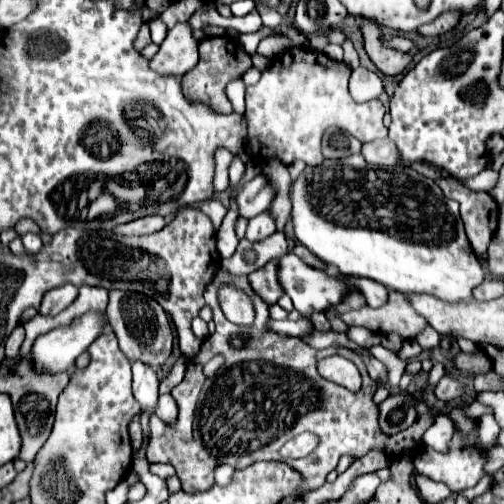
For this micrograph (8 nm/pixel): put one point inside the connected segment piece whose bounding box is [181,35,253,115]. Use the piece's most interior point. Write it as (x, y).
(222, 59)

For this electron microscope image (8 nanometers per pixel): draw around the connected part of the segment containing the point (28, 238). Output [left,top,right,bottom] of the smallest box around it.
[21,233,43,255]

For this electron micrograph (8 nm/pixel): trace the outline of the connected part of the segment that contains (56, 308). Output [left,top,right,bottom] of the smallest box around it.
[39,285,77,315]

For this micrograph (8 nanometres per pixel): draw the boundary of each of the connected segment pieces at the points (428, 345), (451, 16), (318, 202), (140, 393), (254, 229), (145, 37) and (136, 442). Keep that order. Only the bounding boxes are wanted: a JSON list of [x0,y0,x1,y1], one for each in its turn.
[[415,325,439,351],[417,13,459,37],[291,155,485,303],[131,361,159,413],[245,211,275,241],[134,23,151,51],[128,417,143,449]]

